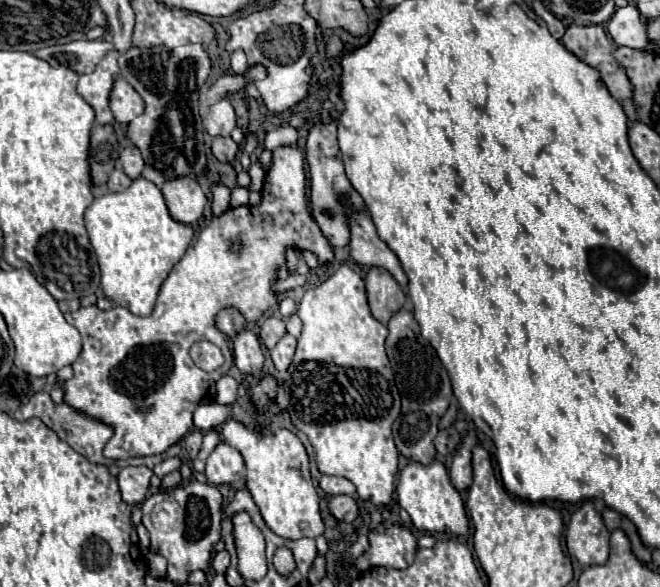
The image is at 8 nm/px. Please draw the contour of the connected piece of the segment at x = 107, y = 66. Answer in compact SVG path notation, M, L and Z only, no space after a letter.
M110 51L90 75L80 75L78 79L78 95L94 109L98 123L114 123L114 115L108 107L108 93L114 83L114 77L120 73L118 69L118 51Z

